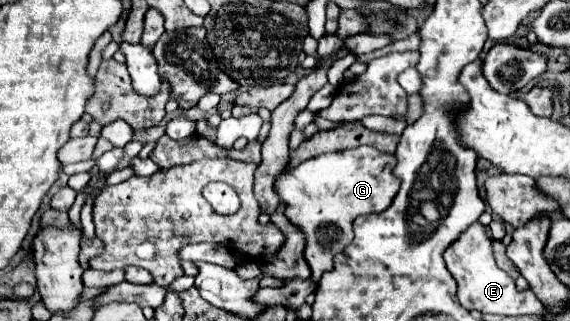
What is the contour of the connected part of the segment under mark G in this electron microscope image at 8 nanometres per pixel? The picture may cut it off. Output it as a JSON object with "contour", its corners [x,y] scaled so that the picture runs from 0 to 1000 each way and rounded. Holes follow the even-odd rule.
{"contour":[[[633,452],[612,470],[556,483],[514,533],[496,533],[493,558],[486,558],[486,601],[504,632],[500,670],[514,701],[528,707],[539,738],[535,807],[549,844],[553,875],[560,875],[567,844],[584,832],[584,801],[619,751],[623,676],[668,664],[686,639],[689,607],[704,576],[704,558],[689,539],[693,508],[693,483],[668,477],[647,452]],[[577,701],[591,713],[591,732],[574,757],[563,713]]]}

